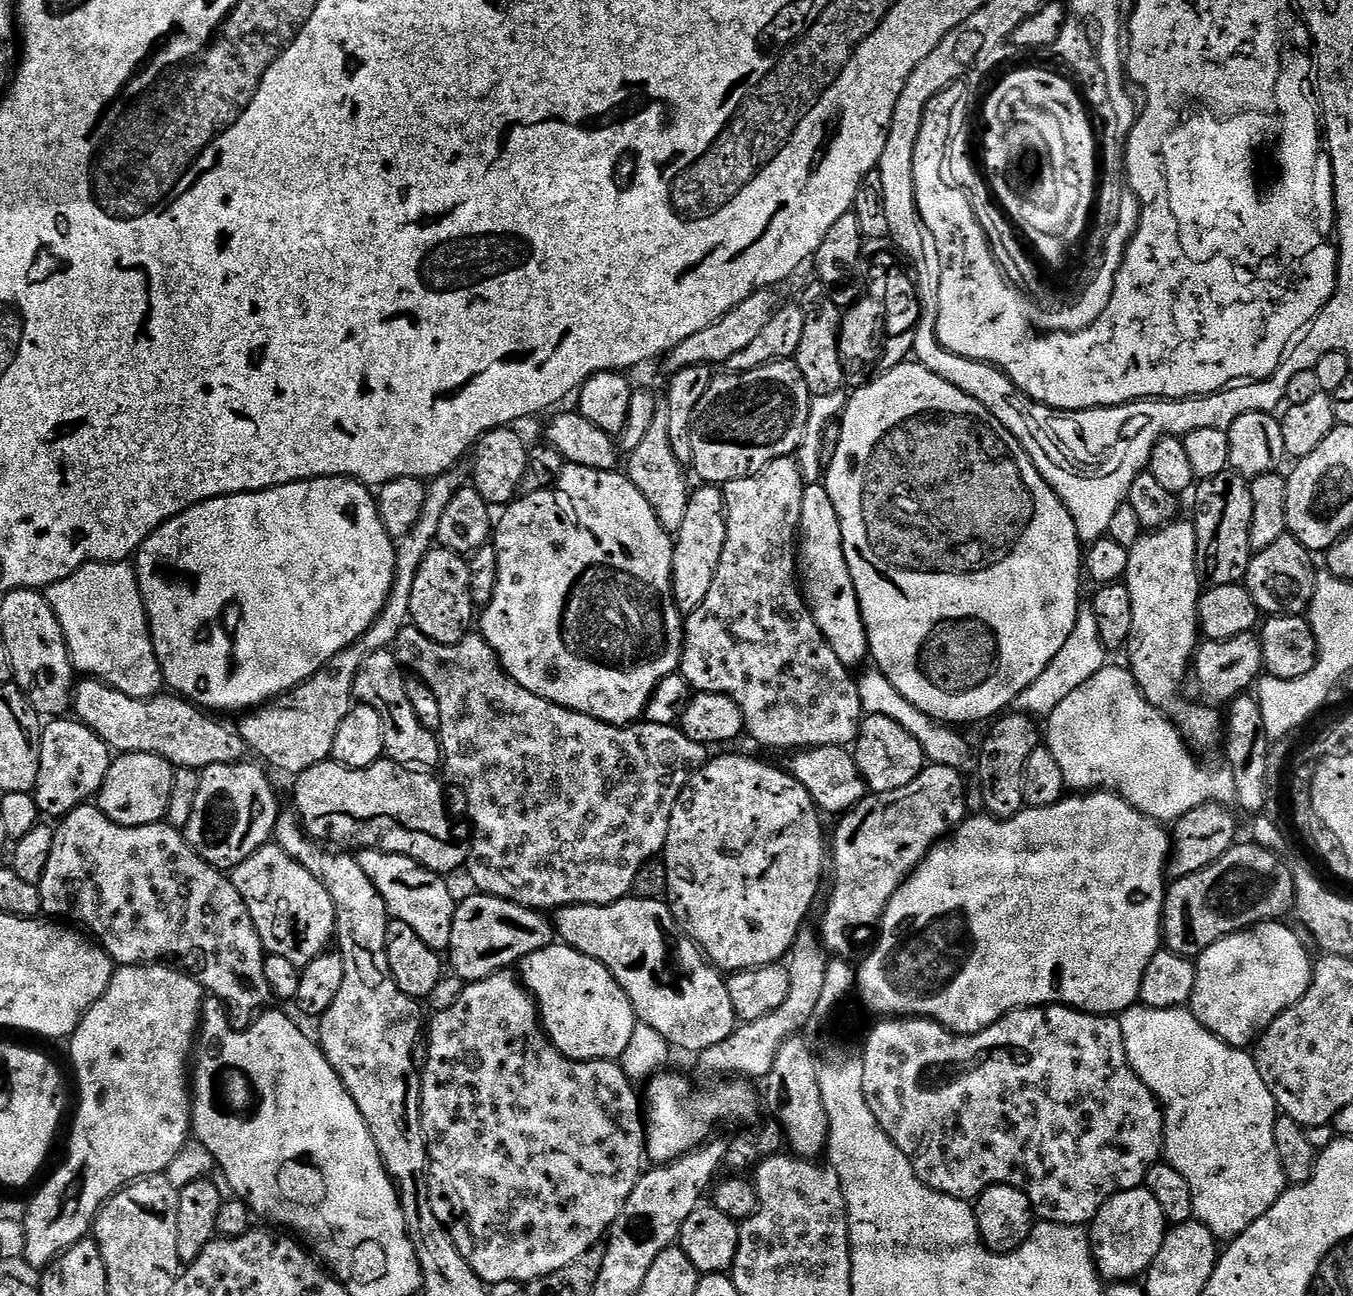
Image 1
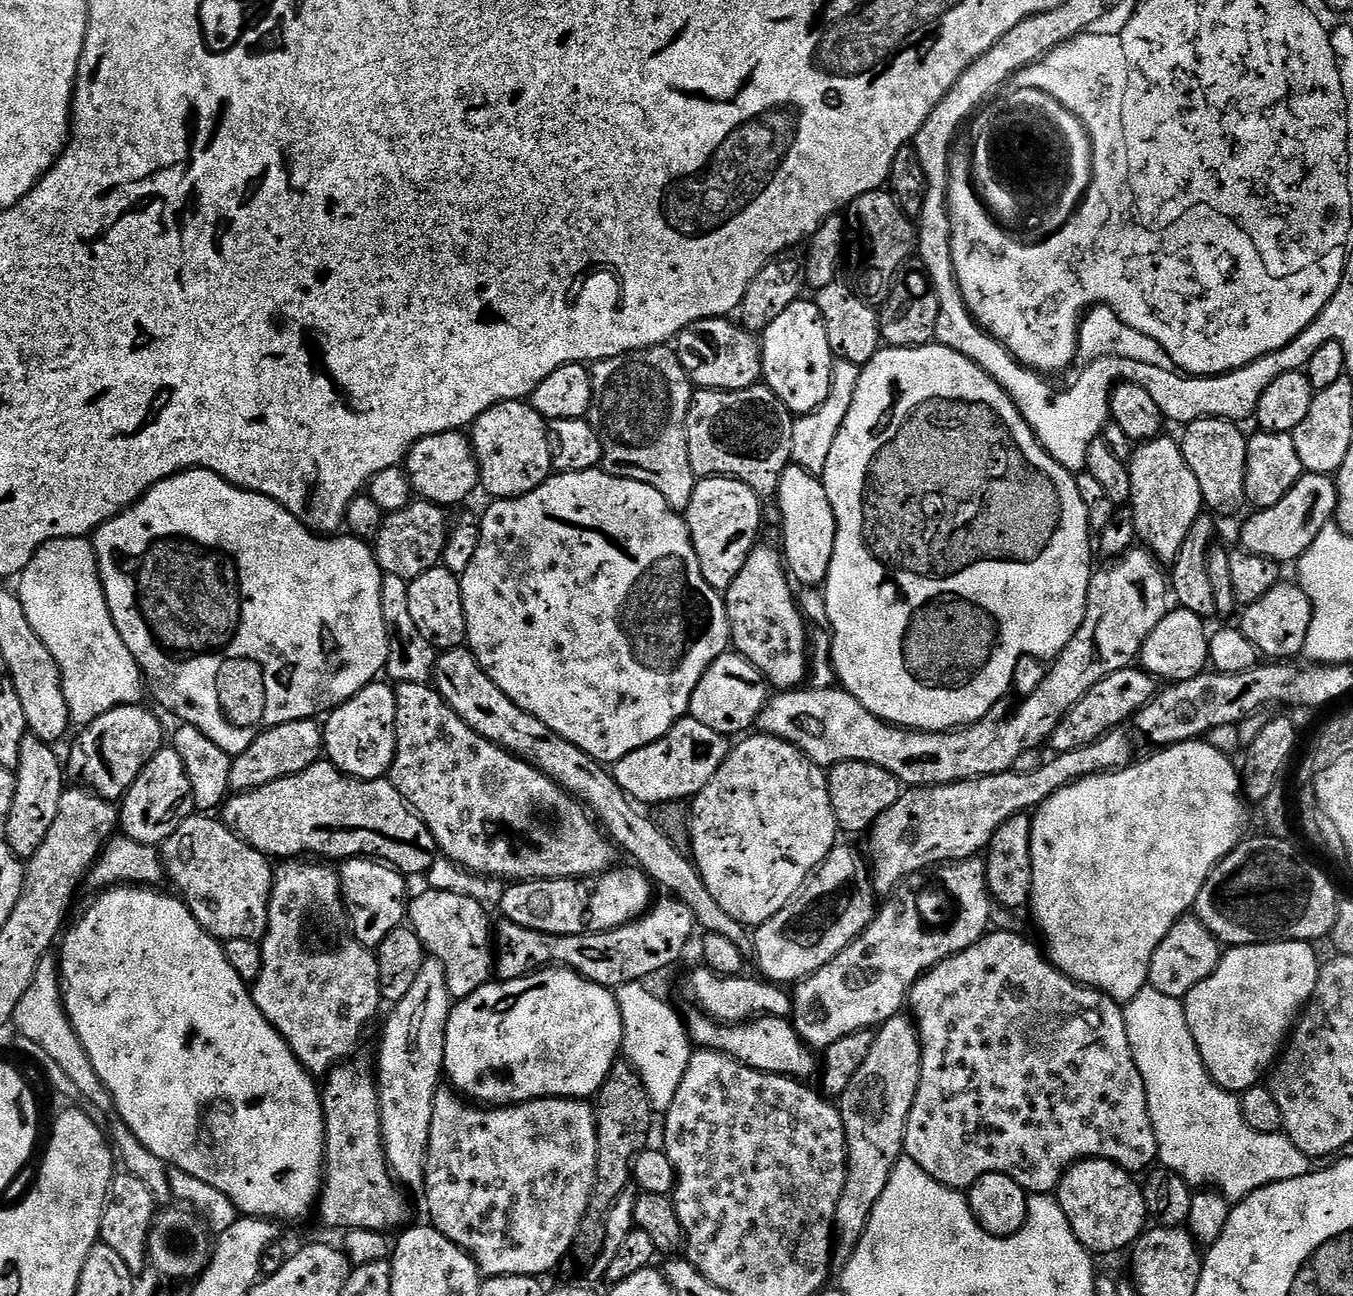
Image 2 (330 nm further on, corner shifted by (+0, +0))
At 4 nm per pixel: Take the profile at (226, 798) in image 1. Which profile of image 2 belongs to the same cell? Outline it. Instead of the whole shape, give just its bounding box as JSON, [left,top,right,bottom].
[230,719,324,792]

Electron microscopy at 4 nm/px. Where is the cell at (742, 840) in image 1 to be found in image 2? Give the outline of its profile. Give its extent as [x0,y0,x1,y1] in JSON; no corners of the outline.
[690,734,838,926]

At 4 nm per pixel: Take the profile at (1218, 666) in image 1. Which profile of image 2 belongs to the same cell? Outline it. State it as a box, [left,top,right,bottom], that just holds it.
[1050,666,1157,754]

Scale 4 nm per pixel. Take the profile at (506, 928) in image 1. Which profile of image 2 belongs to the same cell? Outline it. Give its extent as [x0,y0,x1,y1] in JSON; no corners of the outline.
[494,898,698,990]

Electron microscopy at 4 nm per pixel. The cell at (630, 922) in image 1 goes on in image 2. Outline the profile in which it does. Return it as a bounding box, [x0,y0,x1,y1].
[686,1010,818,1078]

